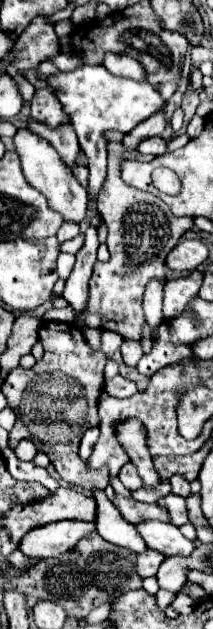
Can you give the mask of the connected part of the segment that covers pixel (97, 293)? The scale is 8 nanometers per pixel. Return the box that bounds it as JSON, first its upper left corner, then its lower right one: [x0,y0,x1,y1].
[81,142,193,340]

